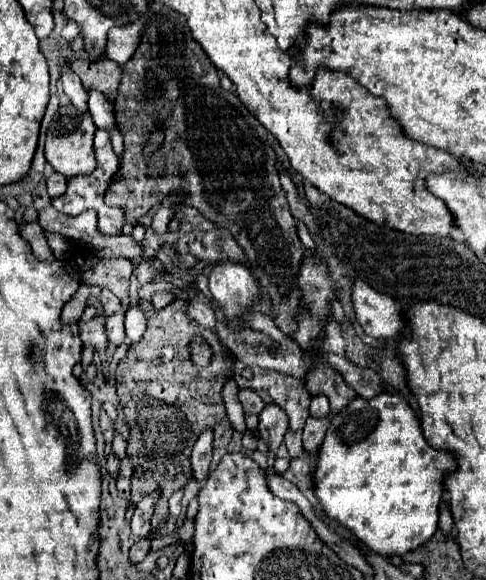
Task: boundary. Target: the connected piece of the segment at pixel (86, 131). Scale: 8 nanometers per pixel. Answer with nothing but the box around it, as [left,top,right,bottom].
[44,104,96,178]

